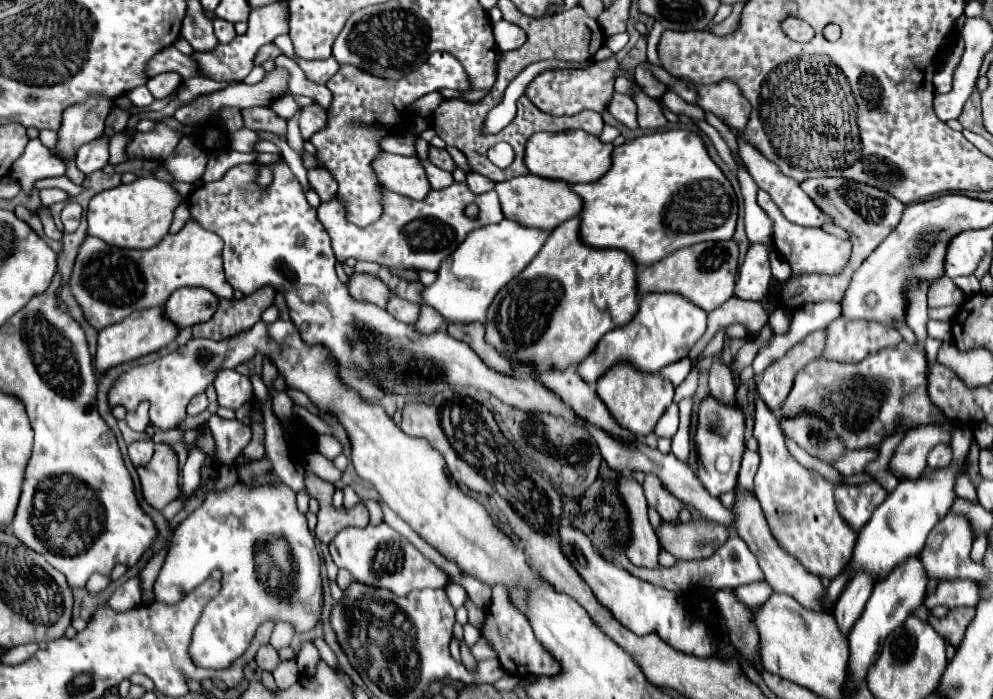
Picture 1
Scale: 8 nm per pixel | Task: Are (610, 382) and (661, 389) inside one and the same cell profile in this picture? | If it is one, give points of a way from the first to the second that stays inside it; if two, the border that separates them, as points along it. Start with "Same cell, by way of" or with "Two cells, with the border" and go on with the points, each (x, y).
Same cell, by way of (630, 373)

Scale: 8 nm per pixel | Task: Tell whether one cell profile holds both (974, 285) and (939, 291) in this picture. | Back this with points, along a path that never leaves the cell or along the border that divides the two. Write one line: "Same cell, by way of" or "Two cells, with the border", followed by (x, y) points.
Two cells, with the border (953, 279), (954, 284), (958, 288), (960, 288), (960, 290), (962, 290), (962, 292), (964, 292), (964, 294), (967, 297)

